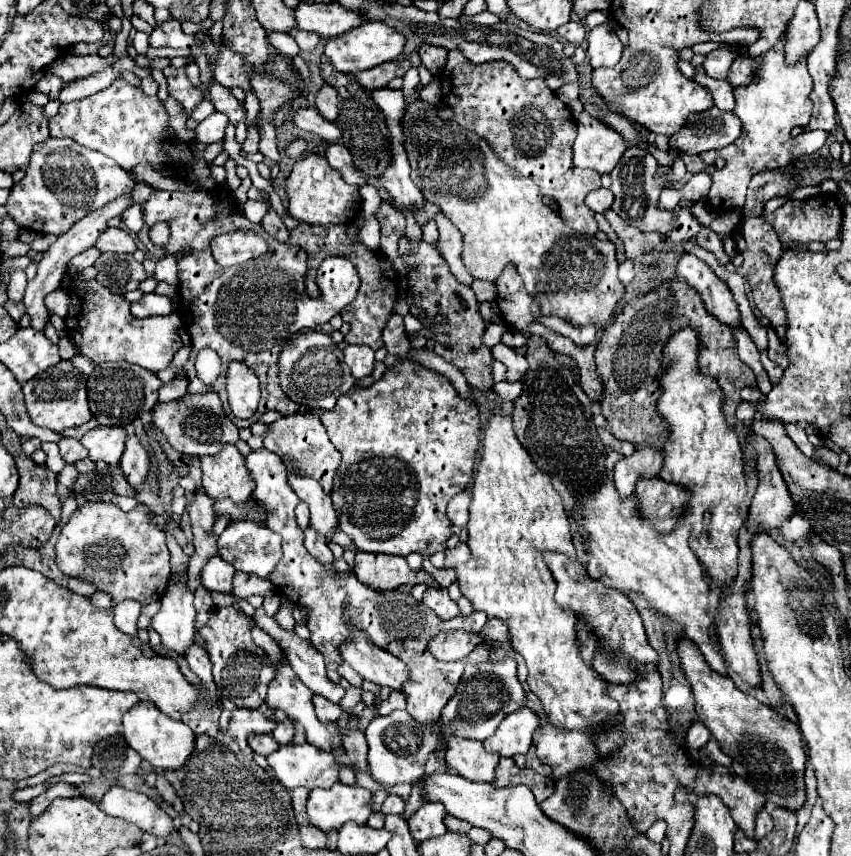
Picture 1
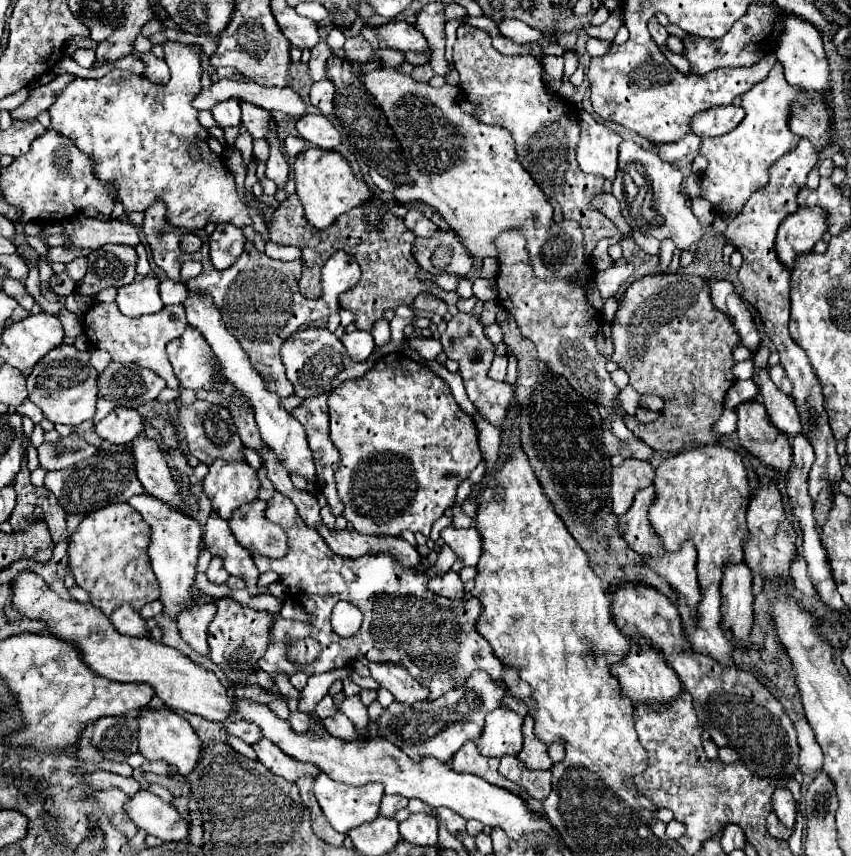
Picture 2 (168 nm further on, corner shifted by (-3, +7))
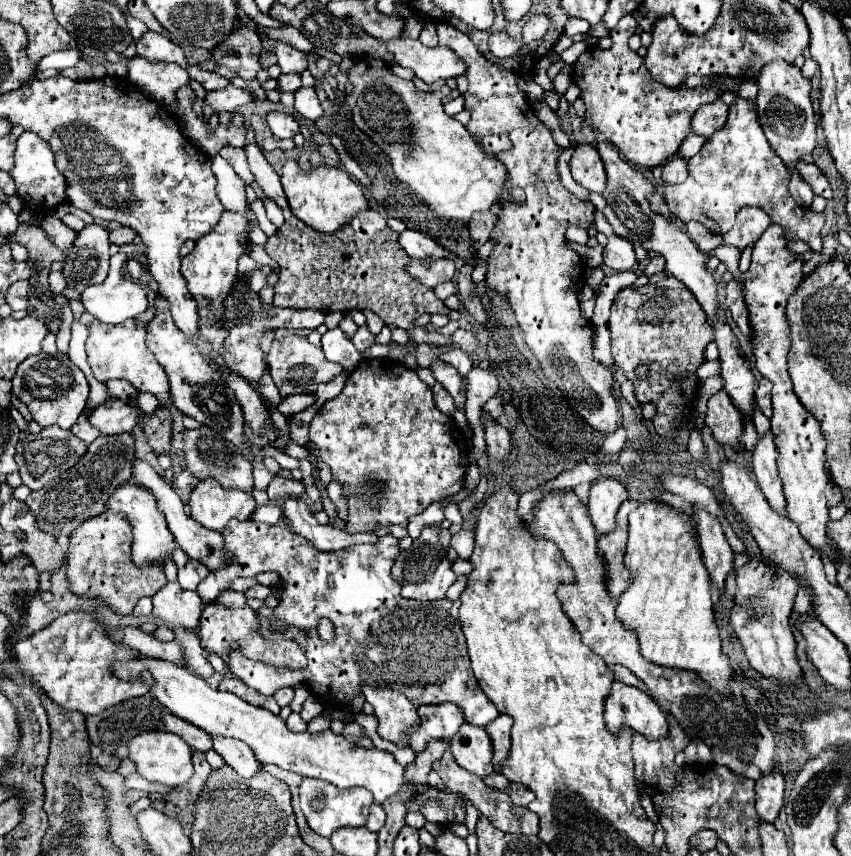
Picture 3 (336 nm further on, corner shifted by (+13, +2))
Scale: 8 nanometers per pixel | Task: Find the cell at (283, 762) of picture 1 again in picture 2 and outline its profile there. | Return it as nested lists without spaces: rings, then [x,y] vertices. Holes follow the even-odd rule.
[[[260,739],[260,743],[252,745],[252,749],[256,751],[256,759],[260,763],[264,763],[264,767],[268,767],[274,775],[280,775],[288,781],[298,781],[300,777],[304,775],[320,775],[322,771],[310,763],[302,763],[302,761],[296,761],[292,757],[288,757],[286,753],[282,753],[274,743],[270,743],[268,739]]]

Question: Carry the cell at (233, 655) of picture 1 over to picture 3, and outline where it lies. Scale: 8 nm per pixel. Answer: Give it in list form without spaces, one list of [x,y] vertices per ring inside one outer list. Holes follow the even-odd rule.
[[[216,602],[206,604],[202,610],[202,618],[200,618],[200,642],[208,652],[214,652],[222,658],[228,658],[230,652],[240,652],[246,658],[264,662],[268,666],[274,668],[290,668],[290,670],[302,670],[308,664],[306,652],[304,648],[294,642],[294,640],[280,640],[280,642],[272,642],[272,640],[264,640],[264,636],[258,630],[258,618],[256,612],[250,606],[244,608],[224,608]]]

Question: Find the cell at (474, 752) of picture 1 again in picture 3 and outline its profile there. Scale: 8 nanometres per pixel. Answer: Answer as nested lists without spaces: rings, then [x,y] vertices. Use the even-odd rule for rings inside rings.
[[[446,750],[440,760],[436,760],[436,764],[432,766],[432,770],[438,772],[438,776],[442,778],[442,782],[444,782],[450,790],[468,796],[468,800],[474,804],[474,808],[480,810],[480,814],[484,814],[486,818],[490,818],[490,822],[492,822],[498,830],[502,830],[502,832],[520,832],[520,834],[538,834],[538,816],[536,816],[534,812],[530,812],[528,808],[518,808],[518,806],[514,806],[512,800],[510,800],[510,796],[508,796],[506,792],[486,786],[480,776],[472,776],[472,772],[460,768],[460,766],[456,764],[456,760],[452,758],[450,750]]]

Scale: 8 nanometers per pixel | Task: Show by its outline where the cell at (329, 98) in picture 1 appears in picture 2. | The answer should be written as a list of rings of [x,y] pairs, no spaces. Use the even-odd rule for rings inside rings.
[[[328,79],[312,83],[310,87],[310,103],[320,109],[324,115],[330,115],[334,109],[334,85]]]

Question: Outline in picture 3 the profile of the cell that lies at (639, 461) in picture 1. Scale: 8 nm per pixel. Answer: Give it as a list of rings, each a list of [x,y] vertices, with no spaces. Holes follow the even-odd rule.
[[[600,478],[592,484],[588,510],[592,524],[600,534],[606,534],[616,526],[614,516],[626,498],[628,498],[628,490],[616,478]]]

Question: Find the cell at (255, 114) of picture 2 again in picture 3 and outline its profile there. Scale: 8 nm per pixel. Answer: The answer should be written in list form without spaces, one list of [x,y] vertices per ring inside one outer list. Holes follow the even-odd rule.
[[[246,126],[246,146],[244,152],[248,156],[248,164],[250,164],[250,172],[256,178],[256,184],[262,188],[262,192],[274,200],[282,212],[284,212],[284,226],[276,230],[274,236],[268,238],[266,242],[266,252],[270,254],[272,260],[276,260],[280,264],[280,280],[276,284],[276,292],[274,292],[274,304],[282,306],[282,308],[312,308],[312,310],[320,310],[320,312],[350,312],[350,310],[372,310],[374,314],[378,314],[386,324],[394,324],[398,328],[412,328],[414,320],[428,312],[428,314],[448,314],[450,310],[444,306],[444,302],[440,302],[434,292],[430,288],[426,288],[424,284],[412,280],[406,272],[404,266],[408,262],[408,254],[404,252],[404,248],[400,248],[398,240],[396,240],[396,232],[386,224],[384,216],[378,214],[374,208],[368,208],[364,212],[358,212],[348,224],[344,224],[338,232],[332,234],[320,234],[314,232],[312,228],[308,228],[304,222],[296,220],[296,216],[292,216],[282,184],[280,184],[280,176],[274,172],[274,168],[268,164],[268,160],[264,158],[258,142],[256,142],[256,134],[250,126]]]

